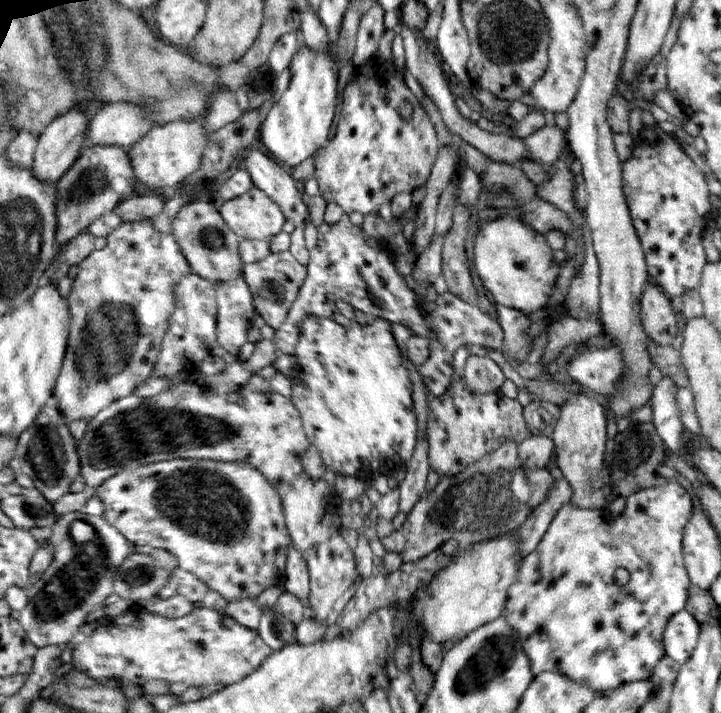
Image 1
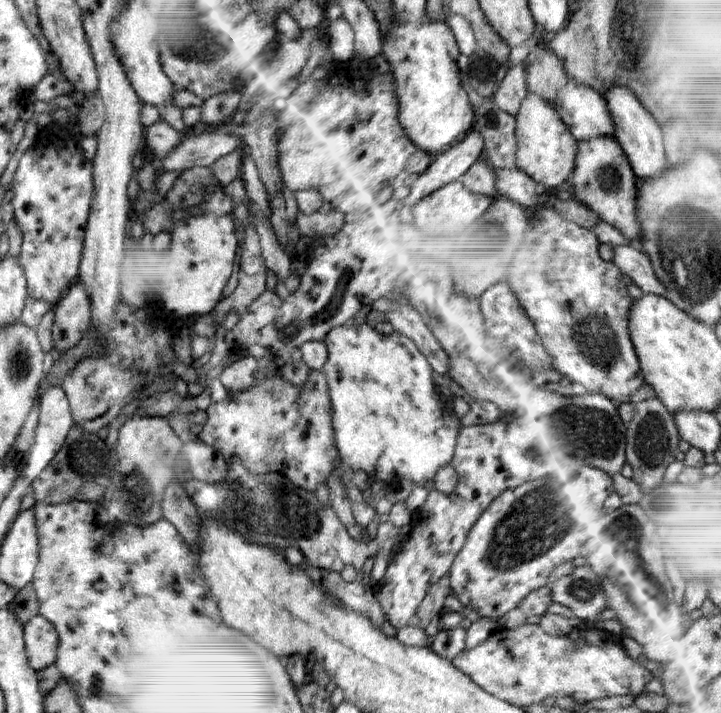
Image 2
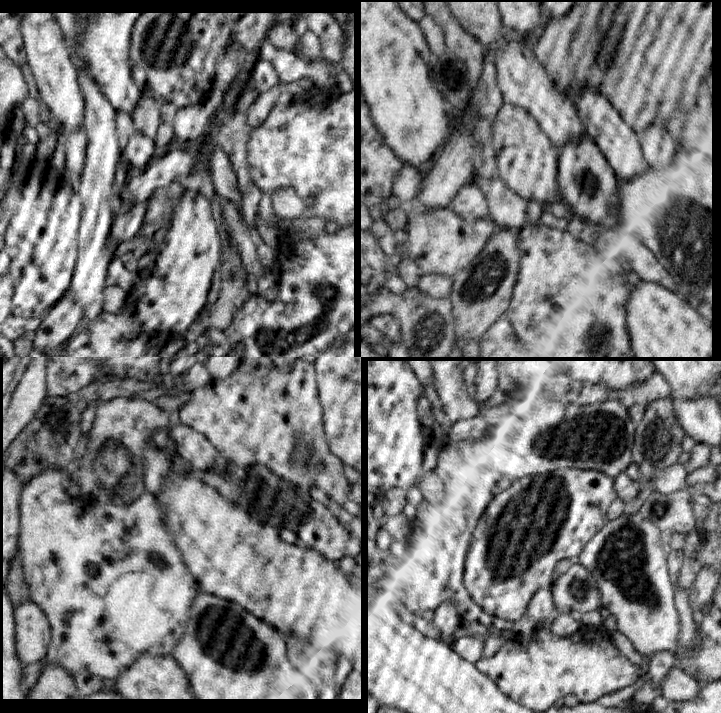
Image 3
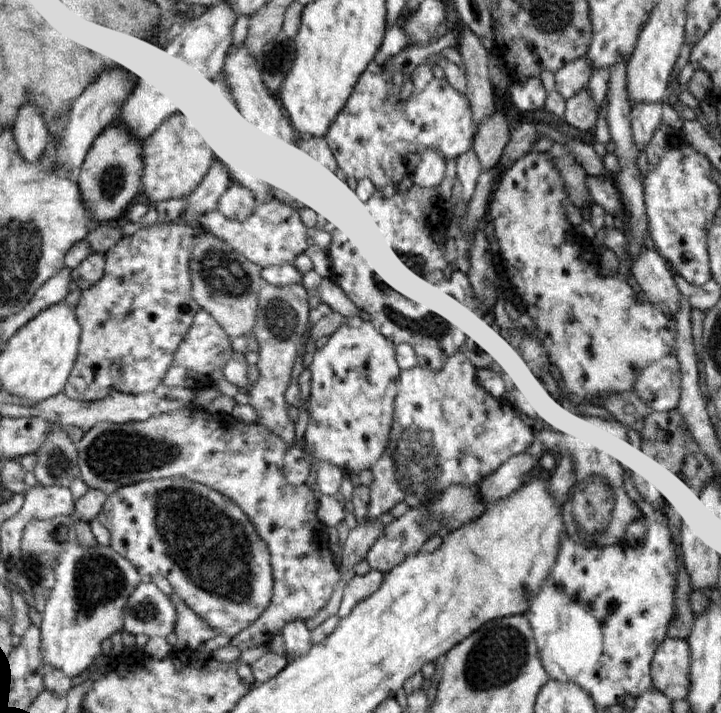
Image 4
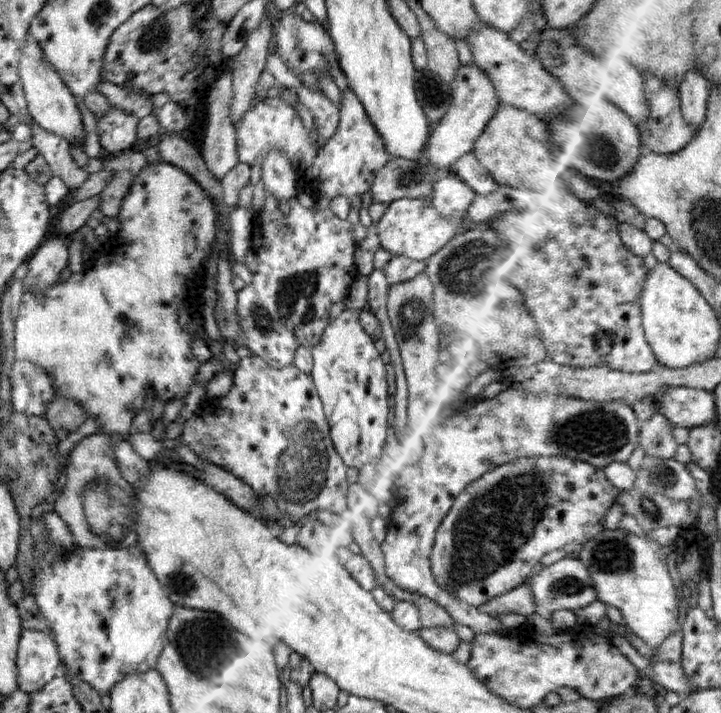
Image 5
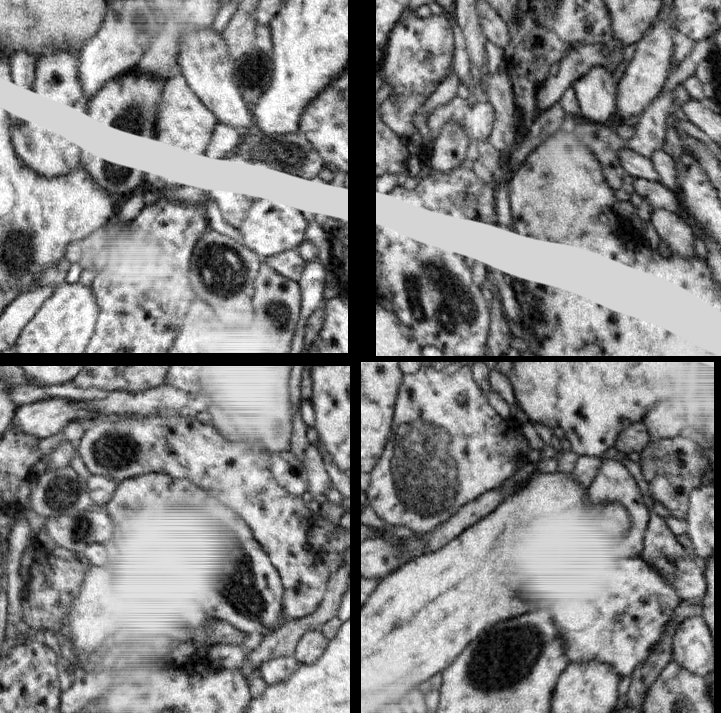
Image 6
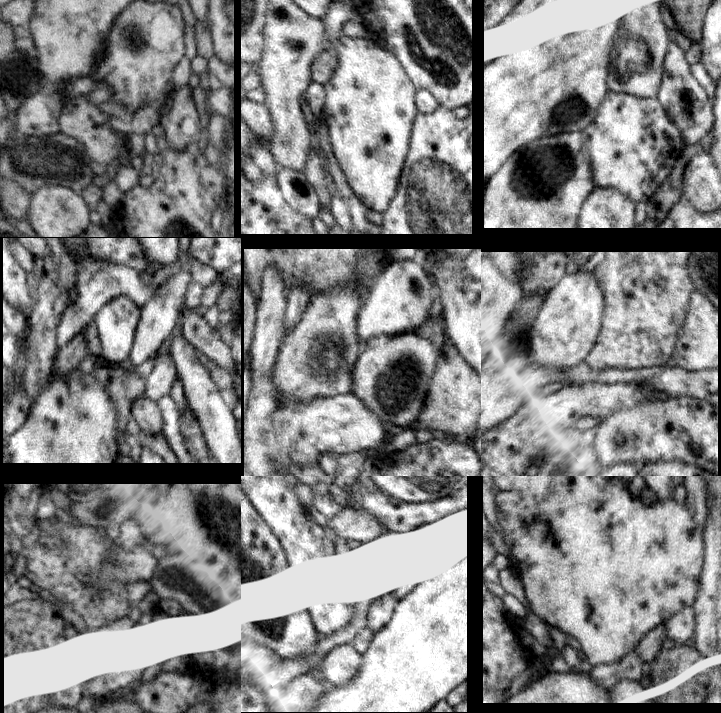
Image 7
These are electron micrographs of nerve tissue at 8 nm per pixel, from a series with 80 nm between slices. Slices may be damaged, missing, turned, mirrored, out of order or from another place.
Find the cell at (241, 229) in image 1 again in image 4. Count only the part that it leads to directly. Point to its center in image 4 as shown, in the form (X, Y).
(274, 236)

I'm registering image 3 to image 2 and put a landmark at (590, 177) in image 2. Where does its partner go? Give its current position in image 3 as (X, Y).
(582, 191)

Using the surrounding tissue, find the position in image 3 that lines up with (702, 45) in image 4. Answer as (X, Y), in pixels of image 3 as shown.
(9, 76)

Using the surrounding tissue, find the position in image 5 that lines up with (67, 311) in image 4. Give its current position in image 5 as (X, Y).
(664, 281)

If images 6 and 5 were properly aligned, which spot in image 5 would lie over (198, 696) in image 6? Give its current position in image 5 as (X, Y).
(524, 670)

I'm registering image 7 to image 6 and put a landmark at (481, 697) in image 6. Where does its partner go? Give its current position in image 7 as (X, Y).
(513, 206)

